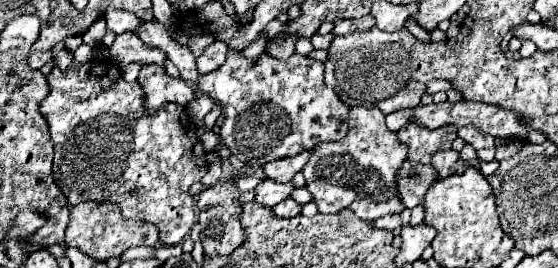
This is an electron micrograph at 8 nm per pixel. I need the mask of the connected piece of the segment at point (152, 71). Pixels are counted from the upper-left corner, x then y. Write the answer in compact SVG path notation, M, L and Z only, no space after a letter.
M230 49L226 55L226 61L216 71L198 75L194 85L190 85L188 81L184 81L180 77L170 77L168 73L164 73L164 67L152 63L152 65L142 65L138 83L144 91L142 103L149 114L160 109L160 105L164 105L164 103L188 105L190 101L198 99L200 95L210 97L214 103L218 103L222 107L224 125L220 129L220 135L222 135L226 147L238 161L252 165L252 167L262 167L264 163L274 161L274 159L294 157L302 151L312 151L316 145L320 145L324 141L340 141L340 139L344 139L344 135L348 131L348 109L350 107L344 105L338 99L338 95L334 93L334 89L330 89L324 83L324 63L314 61L312 57L306 57L300 53L294 53L286 61L274 59L268 53L266 55L262 53L258 59L246 59L242 51Z

